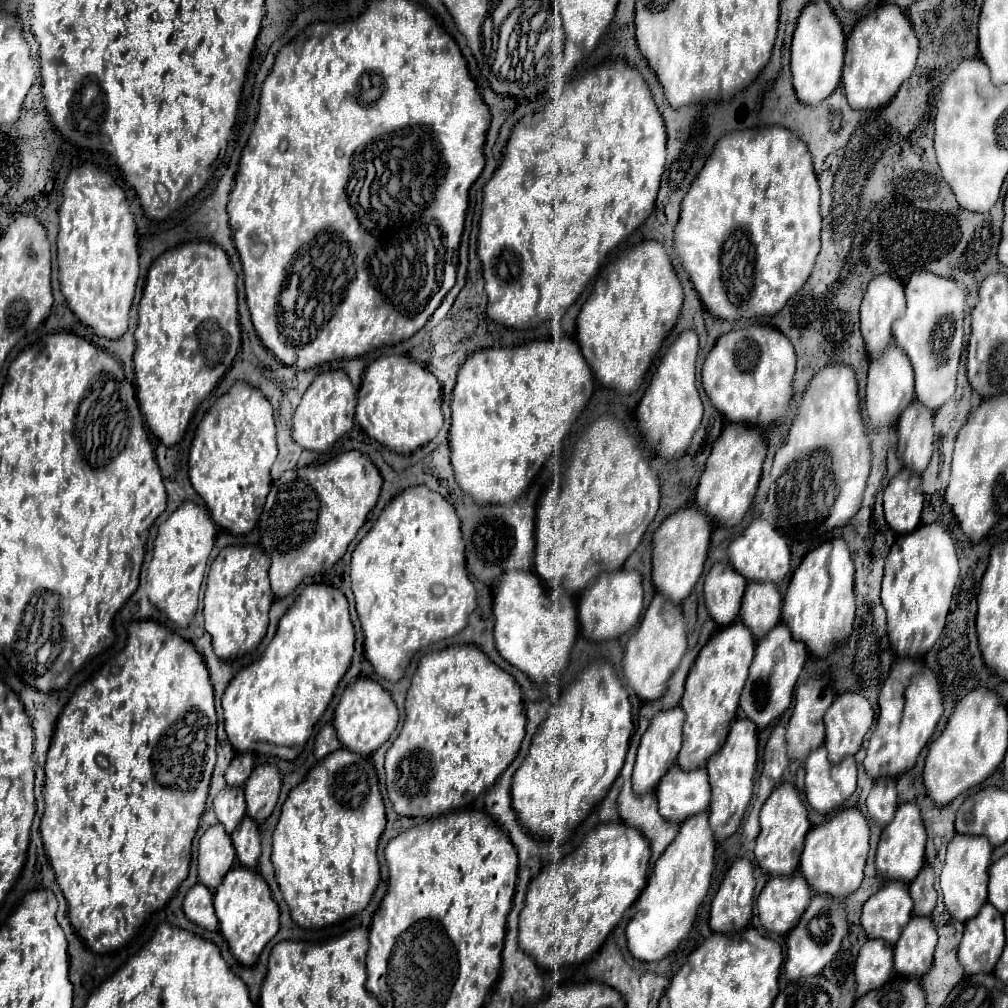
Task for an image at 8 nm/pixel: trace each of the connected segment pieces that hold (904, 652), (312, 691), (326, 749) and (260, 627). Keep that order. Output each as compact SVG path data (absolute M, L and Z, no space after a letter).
M940 524L918 526L912 534L896 538L884 564L882 606L888 618L888 640L900 658L922 658L940 638L954 588L960 576L960 564L950 534Z
M310 584L304 588L304 592L300 594L300 598L294 602L294 606L282 616L280 624L278 624L278 630L276 630L276 636L272 638L272 642L268 644L266 652L256 660L252 662L248 668L240 670L236 674L236 678L228 684L228 690L224 692L224 698L222 698L222 706L224 706L224 718L226 718L226 734L228 734L228 740L230 744L234 746L236 752L254 752L254 754L270 754L270 756L278 756L282 760L294 760L302 754L308 738L312 736L312 730L314 730L314 724L320 720L320 716L326 712L332 696L334 696L334 690L338 688L338 682L342 680L342 676L346 674L348 666L350 666L350 660L352 660L352 654L354 654L354 626L352 626L352 620L350 620L350 612L348 612L348 600L346 596L328 586L328 584Z
M332 724L322 726L322 730L318 732L316 742L314 742L314 756L316 756L318 760L322 760L322 758L326 758L328 754L336 752L338 748L342 748L342 744L340 744L340 740L338 740L338 736L336 736L334 726L332 726Z
M226 546L210 566L204 596L206 630L212 636L214 654L232 662L258 648L268 630L268 610L274 602L268 580L268 556L260 546Z

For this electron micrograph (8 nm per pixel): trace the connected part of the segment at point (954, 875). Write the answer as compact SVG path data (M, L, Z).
M956 834L952 838L952 842L948 844L946 862L940 872L940 888L944 894L946 910L952 914L952 918L966 922L966 920L974 918L980 912L980 908L986 904L990 858L992 858L992 846L990 846L988 838Z

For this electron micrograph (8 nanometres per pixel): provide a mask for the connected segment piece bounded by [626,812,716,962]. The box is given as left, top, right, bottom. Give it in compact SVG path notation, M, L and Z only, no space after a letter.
M708 812L694 814L680 824L678 836L658 858L648 878L648 886L636 902L636 914L626 928L628 950L640 962L664 960L690 934L696 912L710 890L716 842L708 824Z

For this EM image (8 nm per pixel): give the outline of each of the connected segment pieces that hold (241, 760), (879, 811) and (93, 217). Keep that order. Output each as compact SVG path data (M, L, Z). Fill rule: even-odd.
M236 754L234 760L230 762L224 778L228 786L244 786L248 776L252 774L254 768L254 756L252 754Z
M880 778L868 796L868 814L878 826L888 826L896 814L896 780Z
M84 164L70 172L58 214L60 286L68 306L76 318L90 326L98 336L118 340L128 330L132 298L140 272L136 224L126 196L110 176Z

